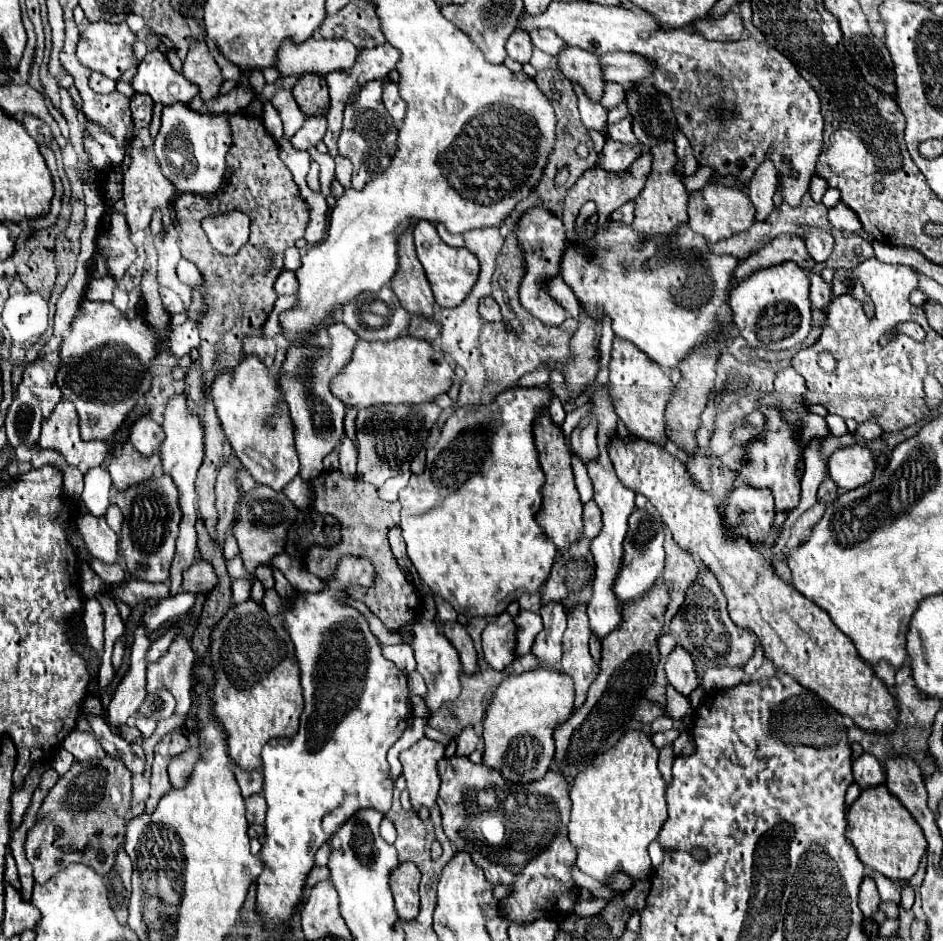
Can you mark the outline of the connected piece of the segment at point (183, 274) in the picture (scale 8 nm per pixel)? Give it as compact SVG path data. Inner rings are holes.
M181 259L179 261L179 265L177 265L177 275L179 275L179 279L183 281L183 283L187 283L189 287L201 287L201 275L199 275L199 271L197 271L197 267L191 263L191 261L187 261L187 259Z

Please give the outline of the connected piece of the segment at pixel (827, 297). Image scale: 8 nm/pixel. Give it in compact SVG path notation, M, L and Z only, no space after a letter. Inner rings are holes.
M811 273L809 279L811 279L811 303L813 303L815 309L823 311L831 303L831 299L833 299L831 285L825 283L821 279L821 275L817 275L817 273Z

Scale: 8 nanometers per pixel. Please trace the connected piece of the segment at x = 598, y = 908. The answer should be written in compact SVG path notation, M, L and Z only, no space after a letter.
M596 898L591 901L579 900L575 903L572 914L581 917L591 917L599 914L608 905L608 900Z

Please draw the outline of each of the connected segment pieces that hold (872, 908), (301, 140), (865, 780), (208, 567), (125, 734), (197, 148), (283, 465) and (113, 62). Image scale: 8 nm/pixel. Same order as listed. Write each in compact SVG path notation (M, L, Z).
M865 875L863 883L861 883L861 891L859 891L859 907L861 907L863 915L871 917L877 911L879 903L881 903L881 899L879 899L875 881L869 875Z
M309 115L305 117L303 127L297 131L297 135L291 139L295 149L307 151L309 145L317 145L325 135L325 115Z
M863 753L861 757L857 757L853 761L853 777L861 789L875 787L875 785L881 785L885 781L883 767L877 761L877 757L871 753Z
M207 561L193 563L183 573L183 591L193 591L193 593L205 591L209 595L217 583L219 583L219 577L217 577L213 565Z
M127 724L119 728L120 736L129 742L141 741L143 736L136 726L128 726Z
M185 103L163 107L161 127L153 139L153 151L159 159L161 171L179 193L195 193L211 197L223 187L225 155L231 147L231 127L227 113L197 113Z
M251 355L245 357L233 371L217 375L211 393L223 431L241 465L257 483L281 491L299 473L299 459L295 451L293 421L289 419L289 409L281 397L277 377L259 357Z
M101 19L97 23L89 23L81 31L81 41L77 45L77 57L85 67L89 67L93 71L101 71L107 77L117 81L135 63L133 49L131 49L133 43L135 43L135 35L127 27L127 23L109 23L105 19Z

